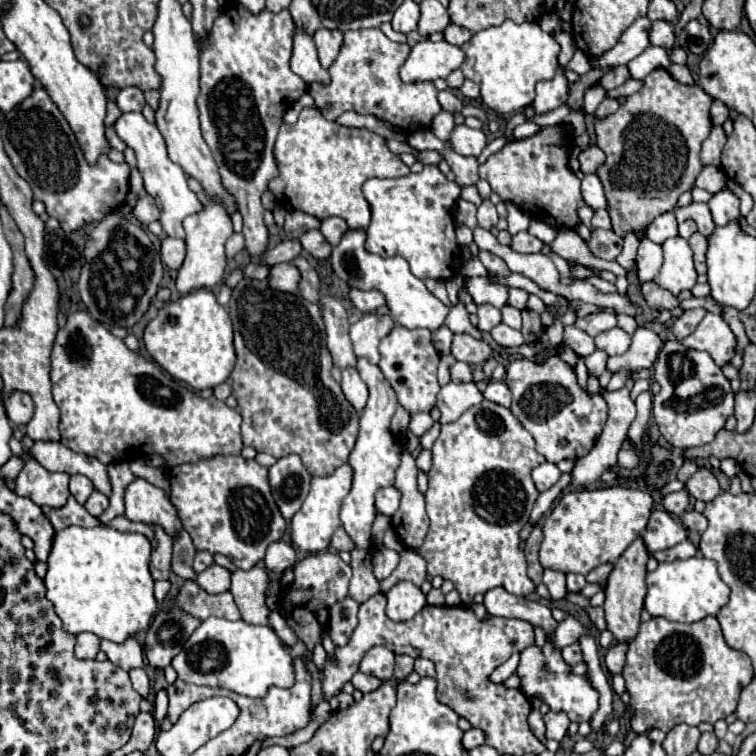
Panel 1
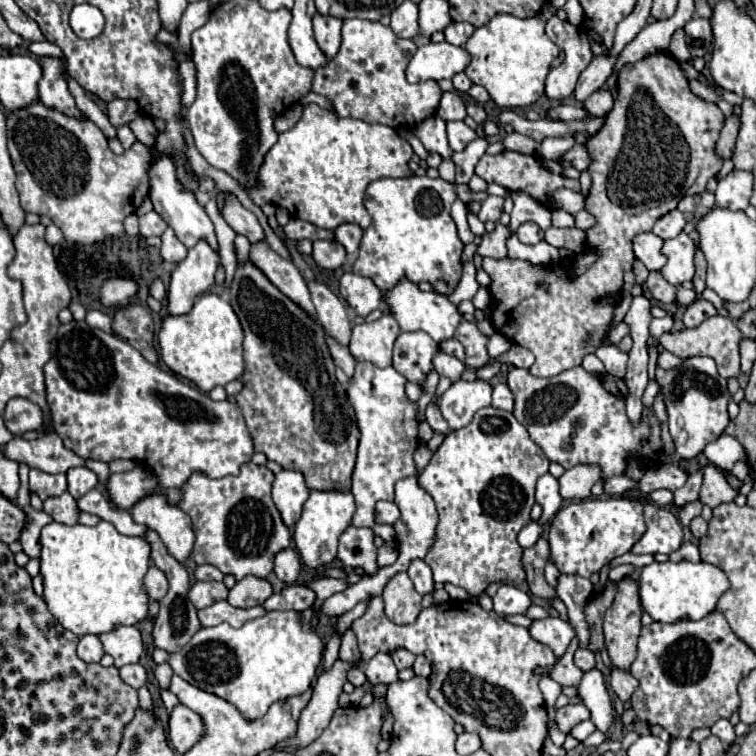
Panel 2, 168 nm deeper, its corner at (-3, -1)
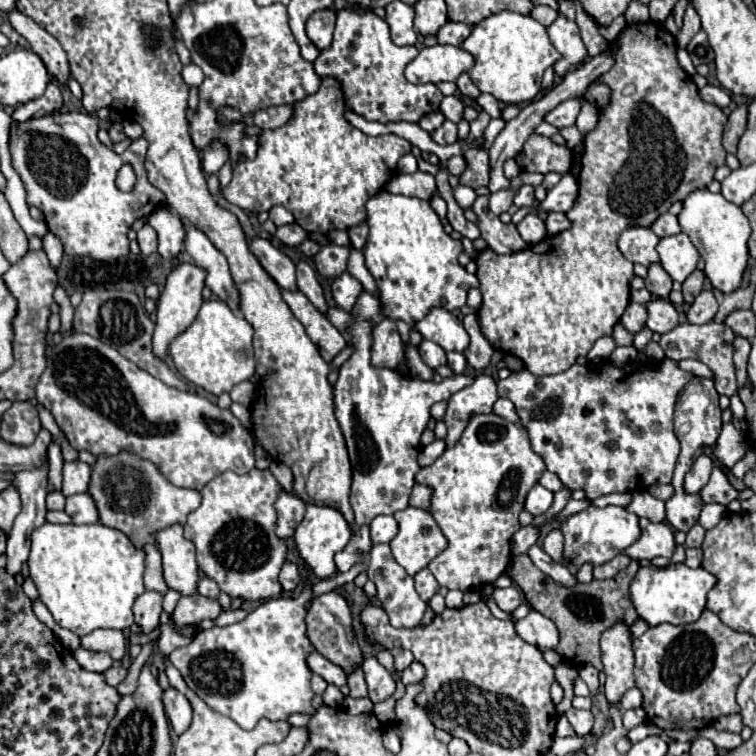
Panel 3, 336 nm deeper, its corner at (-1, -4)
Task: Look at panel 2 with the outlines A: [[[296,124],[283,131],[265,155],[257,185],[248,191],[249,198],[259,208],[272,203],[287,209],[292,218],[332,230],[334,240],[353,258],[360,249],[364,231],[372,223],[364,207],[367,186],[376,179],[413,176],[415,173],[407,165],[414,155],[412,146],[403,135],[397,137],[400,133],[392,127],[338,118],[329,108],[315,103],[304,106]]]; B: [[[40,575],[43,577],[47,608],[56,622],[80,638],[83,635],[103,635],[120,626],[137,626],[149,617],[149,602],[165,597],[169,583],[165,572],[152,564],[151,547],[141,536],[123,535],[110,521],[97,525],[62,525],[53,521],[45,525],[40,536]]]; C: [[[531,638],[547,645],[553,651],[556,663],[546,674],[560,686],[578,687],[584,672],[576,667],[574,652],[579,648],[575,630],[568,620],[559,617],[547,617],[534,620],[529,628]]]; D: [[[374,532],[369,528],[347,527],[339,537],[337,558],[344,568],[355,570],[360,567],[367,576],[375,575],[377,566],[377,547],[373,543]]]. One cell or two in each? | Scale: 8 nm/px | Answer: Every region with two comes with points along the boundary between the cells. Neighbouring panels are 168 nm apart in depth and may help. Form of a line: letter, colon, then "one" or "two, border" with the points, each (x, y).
A: two, border (331, 229), (342, 222), (354, 222), (363, 231)
B: two, border (151, 563), (143, 578), (143, 589), (150, 600)
C: two, border (575, 638), (569, 644), (567, 650), (556, 660)
D: one

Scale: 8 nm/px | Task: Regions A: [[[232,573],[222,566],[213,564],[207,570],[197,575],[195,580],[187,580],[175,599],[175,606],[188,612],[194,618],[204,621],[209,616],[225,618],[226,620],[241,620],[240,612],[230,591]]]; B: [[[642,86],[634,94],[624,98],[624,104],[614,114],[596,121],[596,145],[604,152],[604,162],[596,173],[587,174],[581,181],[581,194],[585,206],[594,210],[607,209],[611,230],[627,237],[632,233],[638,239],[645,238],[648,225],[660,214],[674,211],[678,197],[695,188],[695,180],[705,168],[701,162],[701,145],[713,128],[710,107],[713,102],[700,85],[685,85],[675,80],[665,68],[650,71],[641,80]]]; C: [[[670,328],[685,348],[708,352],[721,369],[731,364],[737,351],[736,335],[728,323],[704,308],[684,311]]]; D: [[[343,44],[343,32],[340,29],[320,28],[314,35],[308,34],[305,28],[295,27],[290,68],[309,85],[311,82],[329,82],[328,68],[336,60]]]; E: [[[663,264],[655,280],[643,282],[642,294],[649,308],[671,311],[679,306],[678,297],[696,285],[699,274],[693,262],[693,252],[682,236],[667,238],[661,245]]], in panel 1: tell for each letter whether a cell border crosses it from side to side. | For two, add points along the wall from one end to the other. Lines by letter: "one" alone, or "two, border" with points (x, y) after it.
A: two, border (195, 580), (196, 584), (205, 592), (212, 594), (228, 591)
B: two, border (596, 173), (595, 175), (603, 189), (607, 208)
C: two, border (707, 312), (696, 327), (681, 341)
D: two, border (313, 35), (312, 38), (318, 61), (327, 69)
E: two, border (654, 281), (666, 289), (677, 297)

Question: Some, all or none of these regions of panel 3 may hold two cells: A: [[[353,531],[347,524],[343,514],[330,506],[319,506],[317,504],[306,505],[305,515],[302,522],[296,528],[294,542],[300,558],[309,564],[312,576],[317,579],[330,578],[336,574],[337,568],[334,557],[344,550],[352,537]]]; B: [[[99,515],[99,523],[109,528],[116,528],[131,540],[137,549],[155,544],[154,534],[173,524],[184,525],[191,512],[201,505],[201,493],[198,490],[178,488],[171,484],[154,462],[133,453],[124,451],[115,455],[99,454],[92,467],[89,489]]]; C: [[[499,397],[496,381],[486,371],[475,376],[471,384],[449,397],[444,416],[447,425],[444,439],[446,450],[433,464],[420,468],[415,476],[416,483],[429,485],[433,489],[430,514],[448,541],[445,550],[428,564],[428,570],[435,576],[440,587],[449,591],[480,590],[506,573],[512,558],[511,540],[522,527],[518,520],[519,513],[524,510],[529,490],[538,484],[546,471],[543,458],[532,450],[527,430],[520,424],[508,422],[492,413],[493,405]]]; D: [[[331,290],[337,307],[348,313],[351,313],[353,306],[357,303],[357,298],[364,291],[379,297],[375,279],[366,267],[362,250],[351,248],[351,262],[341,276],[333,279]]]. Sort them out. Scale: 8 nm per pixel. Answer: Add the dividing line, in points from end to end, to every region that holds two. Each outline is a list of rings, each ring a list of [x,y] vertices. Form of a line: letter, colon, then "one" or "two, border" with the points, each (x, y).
A: one
B: one
C: two, border (492, 413), (476, 413), (468, 421), (454, 445), (446, 449)
D: two, border (346, 271), (362, 285), (364, 290)

